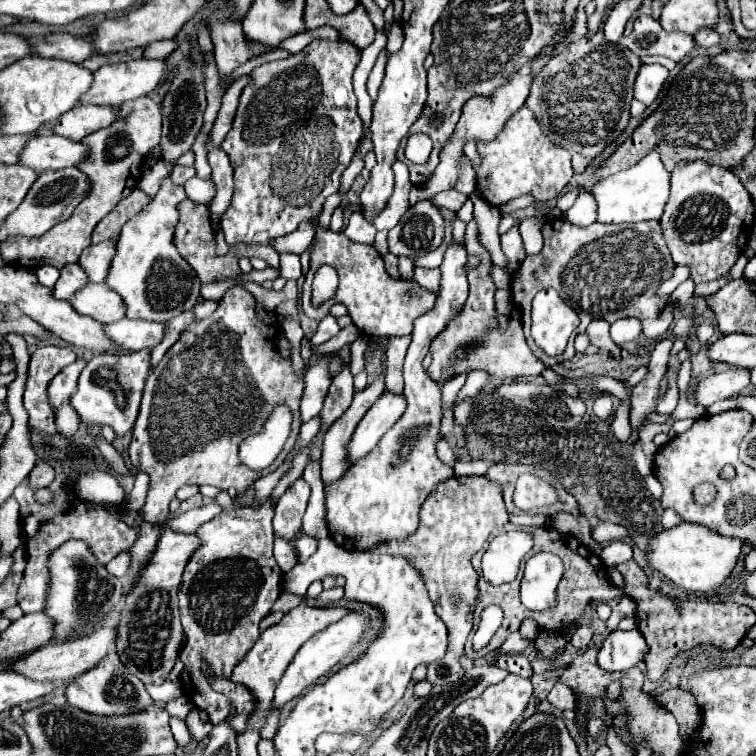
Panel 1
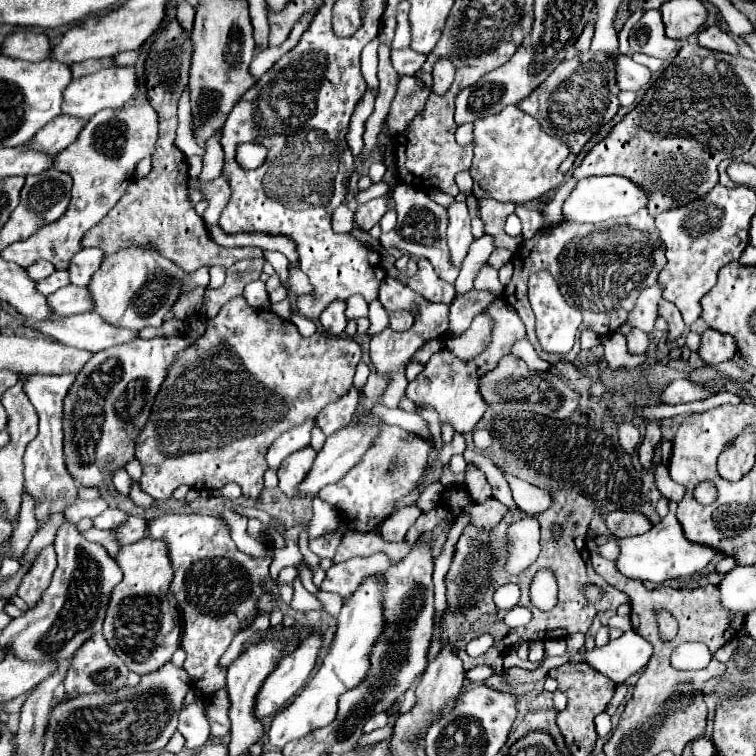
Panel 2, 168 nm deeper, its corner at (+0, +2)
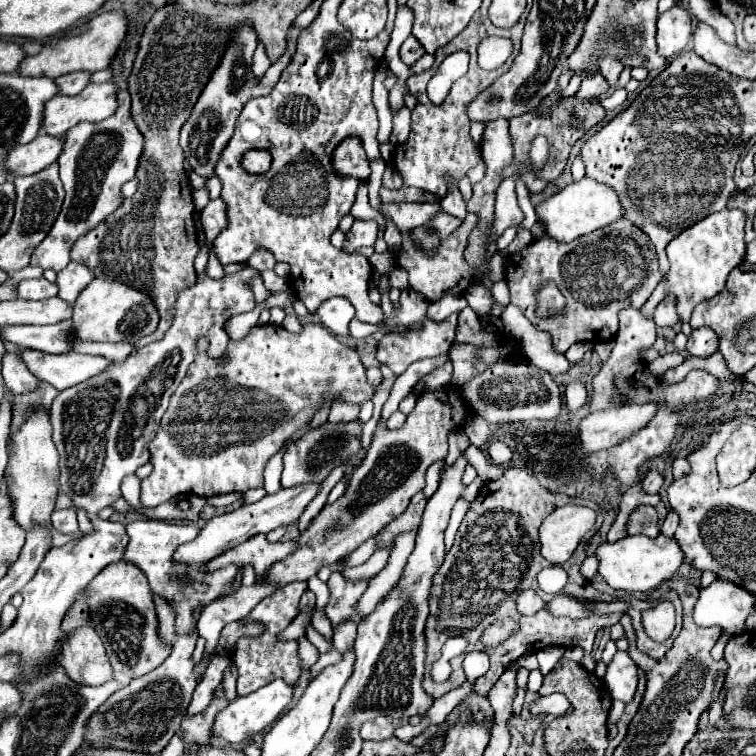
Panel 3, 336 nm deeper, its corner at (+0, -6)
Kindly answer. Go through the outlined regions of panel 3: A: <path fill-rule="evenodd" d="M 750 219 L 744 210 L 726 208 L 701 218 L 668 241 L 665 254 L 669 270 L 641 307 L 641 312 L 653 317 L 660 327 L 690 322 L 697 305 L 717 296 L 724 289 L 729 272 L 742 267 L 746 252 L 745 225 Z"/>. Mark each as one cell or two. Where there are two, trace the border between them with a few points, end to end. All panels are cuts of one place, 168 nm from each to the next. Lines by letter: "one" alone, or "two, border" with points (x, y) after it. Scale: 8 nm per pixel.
A: two, border (653, 316), (653, 310), (670, 295), (673, 298), (676, 315), (680, 321)

